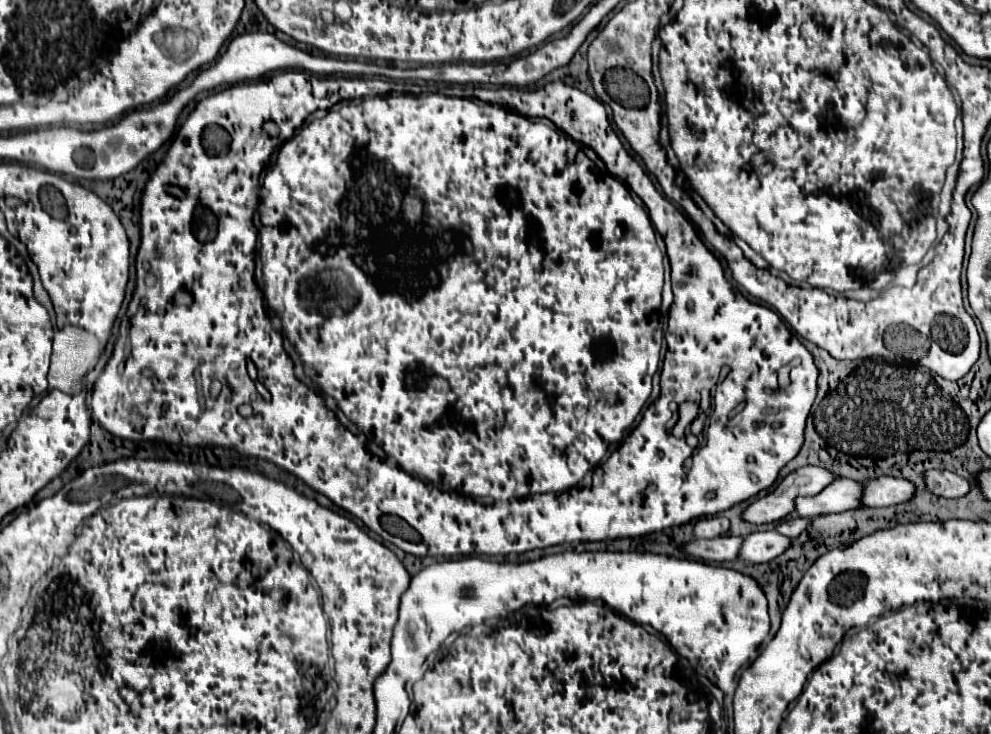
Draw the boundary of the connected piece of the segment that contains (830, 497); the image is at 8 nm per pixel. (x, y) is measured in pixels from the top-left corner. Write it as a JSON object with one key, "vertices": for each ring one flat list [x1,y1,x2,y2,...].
{"vertices":[[848,478,834,480,826,490,816,494,814,498,796,500,796,512,800,516,840,514,858,508,864,508,864,504,860,504,860,482]]}

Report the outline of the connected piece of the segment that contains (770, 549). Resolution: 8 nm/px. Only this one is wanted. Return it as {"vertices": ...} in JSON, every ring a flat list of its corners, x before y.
{"vertices":[[776,530,754,532,744,538,740,558,744,562,754,562,754,564,770,562,770,560,778,558,782,552,786,552,790,544,792,544,792,540,784,538,782,534,776,534]]}

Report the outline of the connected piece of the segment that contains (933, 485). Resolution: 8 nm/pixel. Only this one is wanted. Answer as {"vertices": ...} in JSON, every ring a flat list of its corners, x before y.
{"vertices":[[930,470,926,472,926,484,930,492,944,498,962,498,972,490,970,480,948,472,948,470]]}

